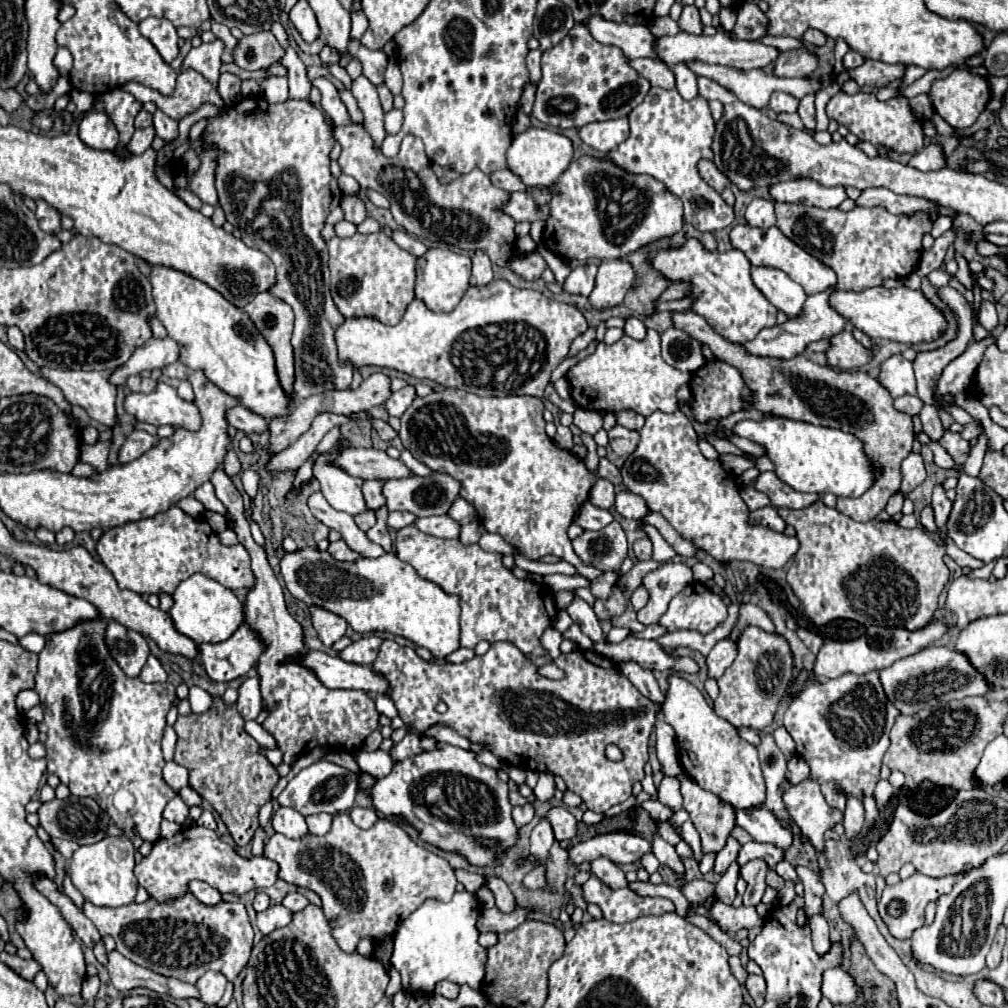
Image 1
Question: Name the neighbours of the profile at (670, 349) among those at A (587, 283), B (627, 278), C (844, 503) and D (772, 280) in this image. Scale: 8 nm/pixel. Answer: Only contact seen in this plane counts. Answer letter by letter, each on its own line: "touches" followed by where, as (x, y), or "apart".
A: apart
B: apart
C: touches (688, 334)
D: apart

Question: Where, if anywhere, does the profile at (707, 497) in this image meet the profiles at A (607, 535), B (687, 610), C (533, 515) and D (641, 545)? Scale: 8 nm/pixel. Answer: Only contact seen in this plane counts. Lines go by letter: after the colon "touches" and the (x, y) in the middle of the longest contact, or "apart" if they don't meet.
A: apart
B: apart
C: touches (621, 475)
D: apart

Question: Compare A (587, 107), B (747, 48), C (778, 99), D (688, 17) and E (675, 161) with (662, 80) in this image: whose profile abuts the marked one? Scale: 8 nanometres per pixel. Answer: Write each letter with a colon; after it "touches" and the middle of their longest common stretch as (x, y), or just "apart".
A: touches (639, 73)
B: touches (665, 63)
C: apart
D: apart
E: touches (663, 87)

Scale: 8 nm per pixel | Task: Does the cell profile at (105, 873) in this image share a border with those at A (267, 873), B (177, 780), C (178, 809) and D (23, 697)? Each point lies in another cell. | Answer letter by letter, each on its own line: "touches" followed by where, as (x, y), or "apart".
A: touches (135, 875)
B: apart
C: apart
D: apart

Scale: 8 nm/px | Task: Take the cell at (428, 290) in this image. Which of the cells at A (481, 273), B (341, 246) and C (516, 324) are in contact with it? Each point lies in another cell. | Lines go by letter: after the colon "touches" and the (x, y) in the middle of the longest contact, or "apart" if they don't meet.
A: touches (471, 269)
B: touches (415, 277)
C: touches (443, 311)

